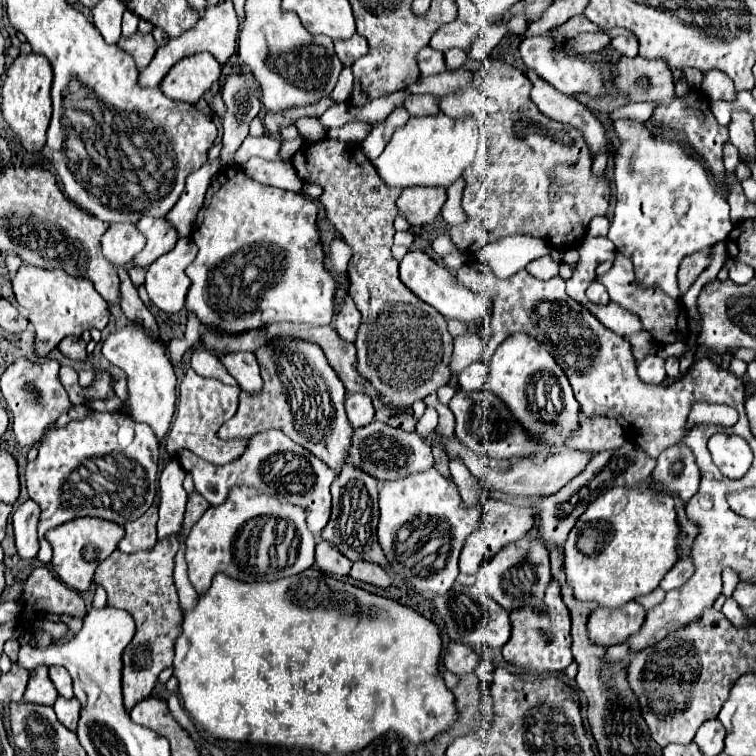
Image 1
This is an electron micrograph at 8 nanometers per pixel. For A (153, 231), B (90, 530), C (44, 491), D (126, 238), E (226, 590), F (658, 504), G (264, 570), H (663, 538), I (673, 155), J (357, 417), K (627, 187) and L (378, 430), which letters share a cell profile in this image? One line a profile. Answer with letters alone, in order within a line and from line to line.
A
B
C
D
E
F H
G
I K
J
L

